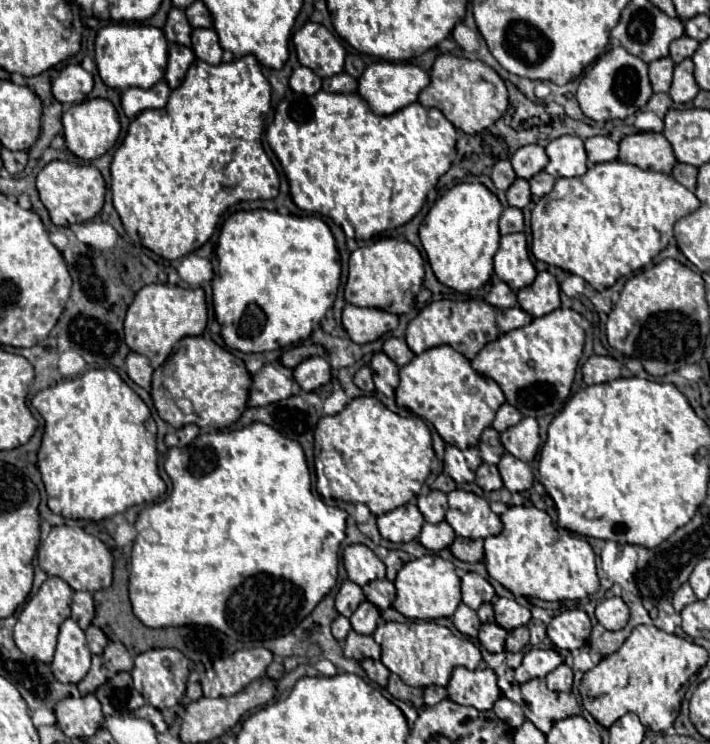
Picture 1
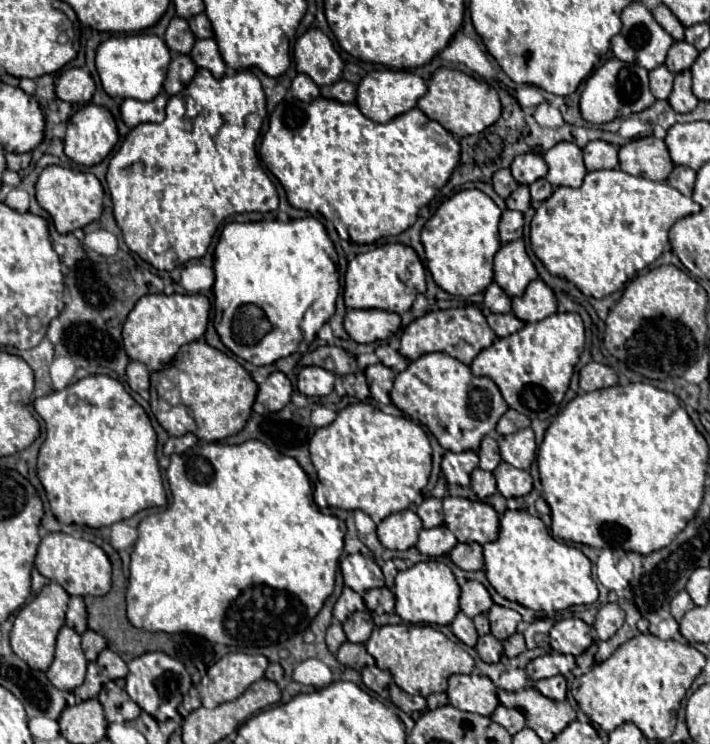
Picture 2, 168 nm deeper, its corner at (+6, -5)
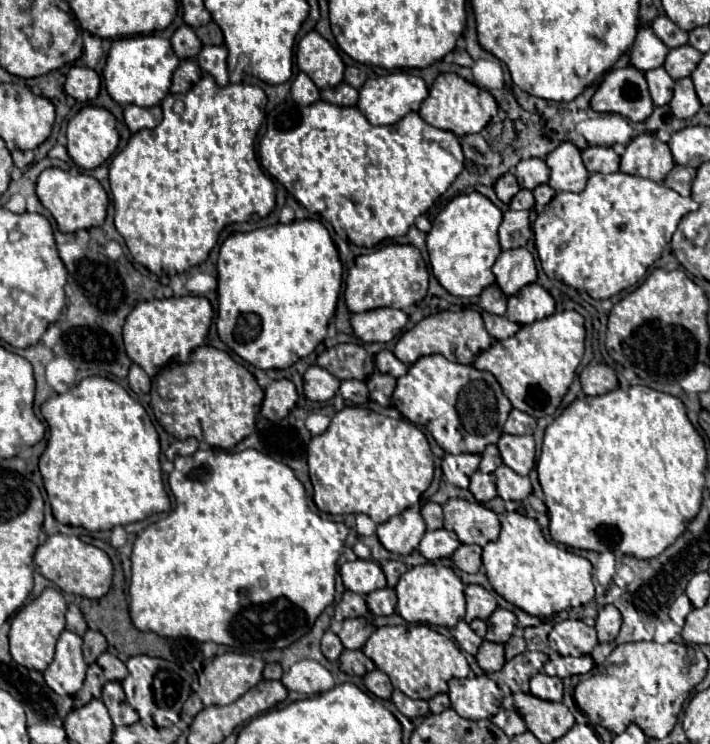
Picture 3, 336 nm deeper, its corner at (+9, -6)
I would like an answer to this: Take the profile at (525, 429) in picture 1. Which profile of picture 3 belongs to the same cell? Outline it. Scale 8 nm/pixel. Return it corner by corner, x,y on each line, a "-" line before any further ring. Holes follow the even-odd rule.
502,435
498,441
502,461
518,475
528,475
536,461
536,445
532,435

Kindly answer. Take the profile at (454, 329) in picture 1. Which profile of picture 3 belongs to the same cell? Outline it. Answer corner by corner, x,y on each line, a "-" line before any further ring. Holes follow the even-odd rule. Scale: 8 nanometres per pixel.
464,309
464,311
440,311
436,315
424,317
418,325
414,325
410,331
406,331
394,349
394,355
406,363
412,365
416,359
424,357
424,355
444,355
448,361
454,363
462,363
462,365
472,365
476,361
476,357
486,351
492,345
492,337
488,335
482,315
478,311
472,309

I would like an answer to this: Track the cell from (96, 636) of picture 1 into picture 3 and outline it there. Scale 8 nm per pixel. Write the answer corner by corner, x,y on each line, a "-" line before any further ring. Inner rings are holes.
88,629
86,635
84,635
84,645
82,645
82,649
84,649
84,659
86,659
86,663
88,663
88,665
96,663
98,655
106,651
106,639
104,639
104,635
102,635
100,631

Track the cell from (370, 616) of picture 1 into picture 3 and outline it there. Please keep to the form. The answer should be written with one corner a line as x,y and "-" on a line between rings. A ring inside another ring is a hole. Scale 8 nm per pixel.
356,617
356,619
346,619
342,623
338,637
346,649
362,649
372,631
374,627
364,617

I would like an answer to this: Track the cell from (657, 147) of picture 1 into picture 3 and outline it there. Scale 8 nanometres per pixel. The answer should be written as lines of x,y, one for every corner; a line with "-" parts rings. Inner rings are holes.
644,133
630,141
626,153
622,155
620,171
630,175
640,175
652,181
662,181
674,167
674,157
670,147
662,143
656,135

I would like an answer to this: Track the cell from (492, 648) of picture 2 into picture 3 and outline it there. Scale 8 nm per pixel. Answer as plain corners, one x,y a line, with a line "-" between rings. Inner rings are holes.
484,641
478,655
476,655
476,661
478,665
486,671
486,673
494,673
494,671
500,671
506,663
504,659
504,645
498,645
498,643
490,643
490,641

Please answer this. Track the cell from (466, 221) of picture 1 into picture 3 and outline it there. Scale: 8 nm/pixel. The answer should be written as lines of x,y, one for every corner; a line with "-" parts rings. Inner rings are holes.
466,193
454,197
434,219
432,231
428,233
428,255
434,277
440,285
456,297
474,297
484,291
484,287
494,285
496,277
492,265
500,255
498,227
502,221
502,211
482,193

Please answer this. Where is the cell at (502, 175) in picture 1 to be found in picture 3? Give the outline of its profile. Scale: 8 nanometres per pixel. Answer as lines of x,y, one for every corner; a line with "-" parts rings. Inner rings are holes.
506,173
506,175
502,175
502,177
494,183
494,189
496,189
496,195
498,195
498,199
500,199
502,203
510,203
512,197
520,191
520,185
518,185
514,173

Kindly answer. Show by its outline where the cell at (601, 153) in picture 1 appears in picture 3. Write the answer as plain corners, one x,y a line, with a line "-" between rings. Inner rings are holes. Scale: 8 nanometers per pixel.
588,147
582,151
582,159
590,173
616,173
620,157
612,147

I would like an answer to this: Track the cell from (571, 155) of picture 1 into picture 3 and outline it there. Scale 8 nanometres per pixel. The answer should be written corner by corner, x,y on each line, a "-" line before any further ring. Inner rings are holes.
562,143
558,145
546,159
546,165
550,167
550,181
548,185
554,191
572,191
580,193
586,187
588,171
582,163
580,149
574,143

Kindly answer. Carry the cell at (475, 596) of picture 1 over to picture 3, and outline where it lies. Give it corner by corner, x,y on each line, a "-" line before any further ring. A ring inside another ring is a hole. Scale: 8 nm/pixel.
466,585
464,593
466,593
466,605
468,605
466,617
464,617
466,623
474,619
488,619
498,607
494,595
480,585

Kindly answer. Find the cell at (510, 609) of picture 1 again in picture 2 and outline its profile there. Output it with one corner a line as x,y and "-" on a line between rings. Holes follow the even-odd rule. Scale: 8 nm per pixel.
493,606
489,612
489,622
491,622
491,634
499,640
509,638
511,634
517,632
517,626
521,622
521,614
511,610
511,608
503,608
503,606

